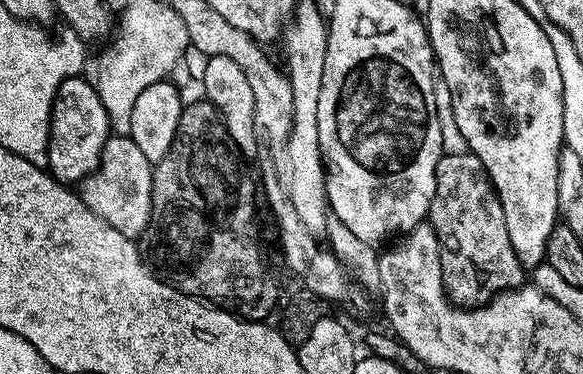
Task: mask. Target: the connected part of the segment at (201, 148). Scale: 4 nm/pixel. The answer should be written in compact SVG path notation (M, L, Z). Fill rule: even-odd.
M198 98L184 105L181 109L181 117L179 118L179 126L175 130L175 138L171 142L171 150L167 150L167 154L163 154L161 160L156 161L153 165L153 209L151 210L151 218L147 222L145 232L139 237L139 251L147 261L150 269L157 274L166 274L168 283L174 288L178 288L180 292L185 292L188 296L196 296L216 307L225 309L226 312L232 312L233 315L242 317L246 320L256 320L258 322L266 319L265 315L276 309L277 304L277 284L269 277L269 264L265 261L265 252L261 249L261 228L257 225L257 192L259 196L259 184L249 173L249 168L245 165L246 157L241 149L235 146L235 142L231 138L231 134L227 134L227 126L221 120L219 110L215 110L215 106L210 100Z

